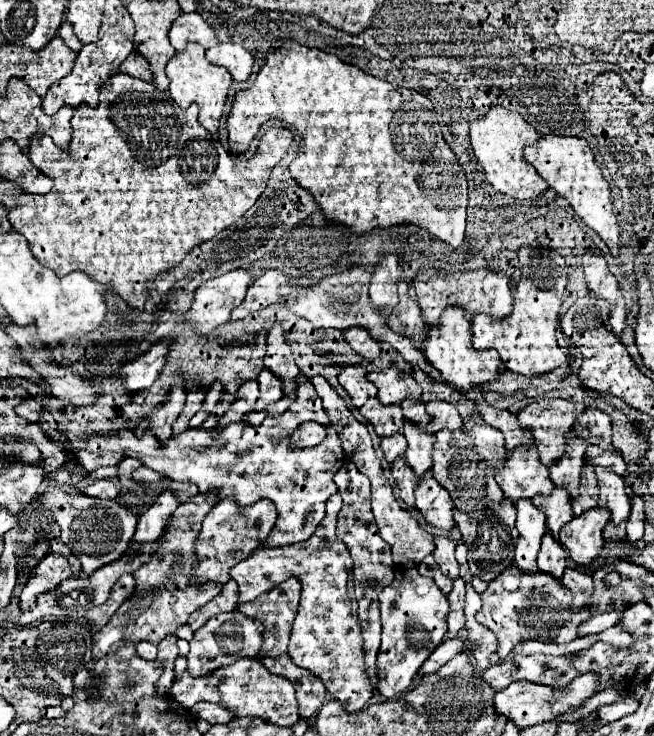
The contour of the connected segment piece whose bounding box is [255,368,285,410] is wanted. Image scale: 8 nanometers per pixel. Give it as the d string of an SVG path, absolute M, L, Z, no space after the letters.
M267 368L261 370L257 382L259 382L259 388L261 388L261 396L259 396L259 400L257 400L257 408L255 408L255 410L267 408L269 404L277 402L277 400L283 396L283 392L285 392L285 388L283 388L283 384L281 384L281 378L277 378L277 376L275 376L271 370L267 370Z

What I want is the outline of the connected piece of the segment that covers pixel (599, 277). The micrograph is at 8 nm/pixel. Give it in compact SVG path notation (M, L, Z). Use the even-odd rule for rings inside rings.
M585 252L583 254L583 270L585 270L585 280L589 284L589 290L597 298L605 298L611 304L611 318L609 324L617 336L621 336L625 328L625 302L623 294L619 290L619 284L615 276L609 272L607 262L603 254L595 252Z

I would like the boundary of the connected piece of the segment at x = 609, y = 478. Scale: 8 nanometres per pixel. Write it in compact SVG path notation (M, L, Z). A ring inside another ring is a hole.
M595 466L595 474L599 480L599 504L607 506L611 510L611 520L619 524L629 516L631 510L623 476L617 476L611 468L603 466Z

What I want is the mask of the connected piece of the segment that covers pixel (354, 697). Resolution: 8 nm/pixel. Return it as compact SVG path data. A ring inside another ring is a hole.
M333 494L327 500L327 514L311 538L281 548L255 548L245 560L231 568L231 578L239 584L239 604L255 600L291 576L301 580L303 592L291 630L289 656L297 666L317 674L329 694L339 700L347 712L357 712L369 702L373 692L369 680L365 680L361 626L357 622L357 602L353 596L353 560L345 544L335 536L339 510L341 496Z

